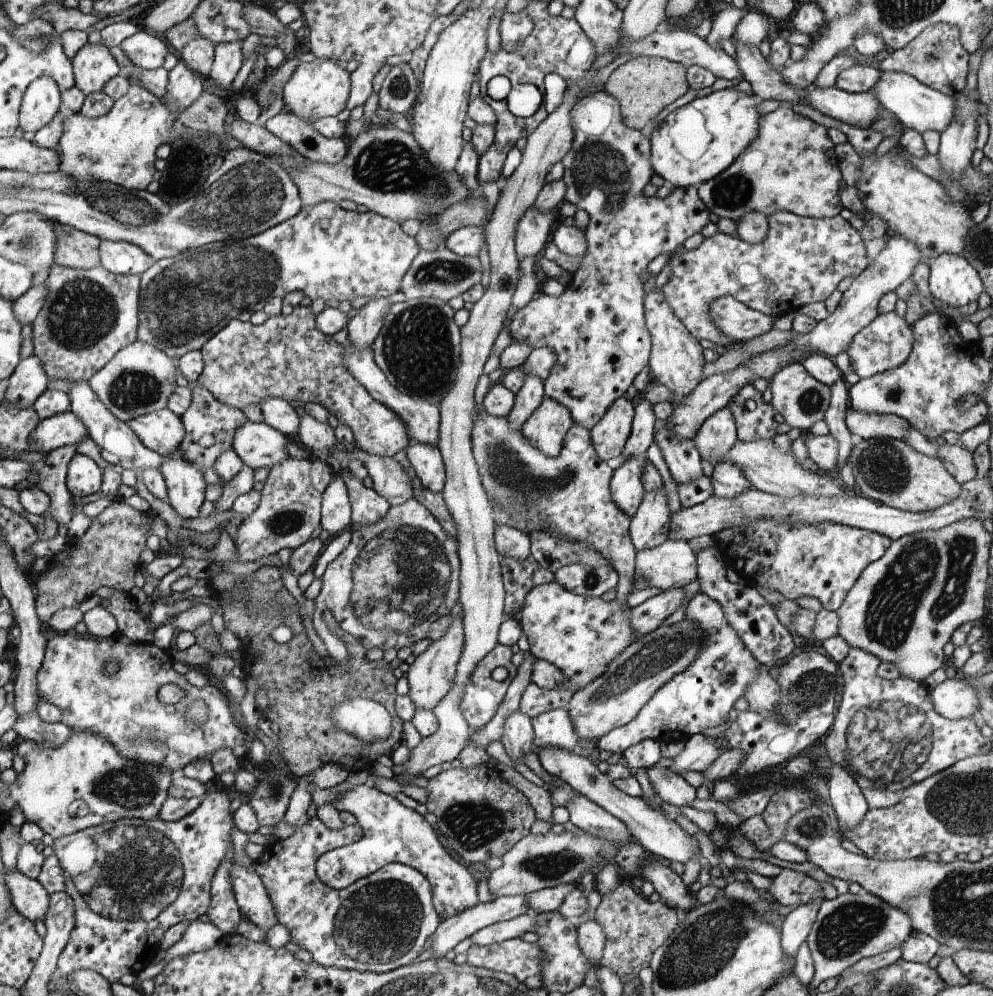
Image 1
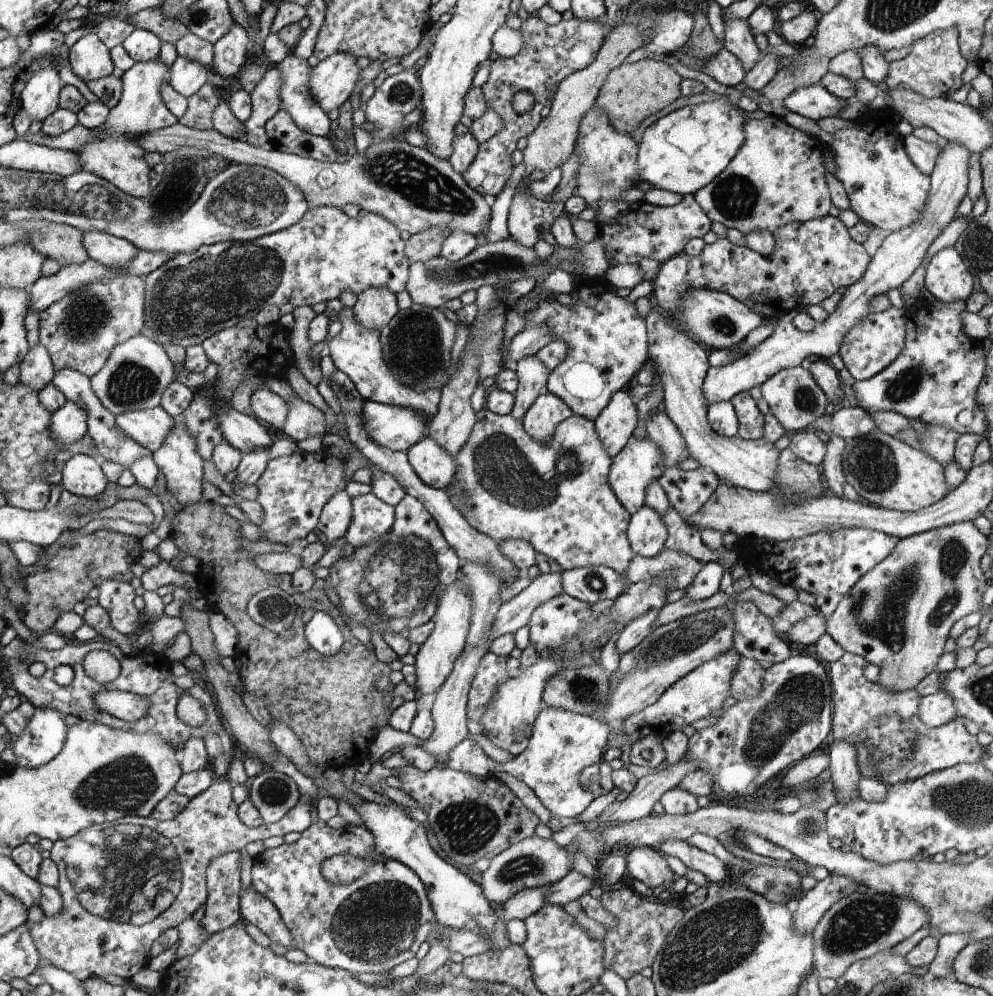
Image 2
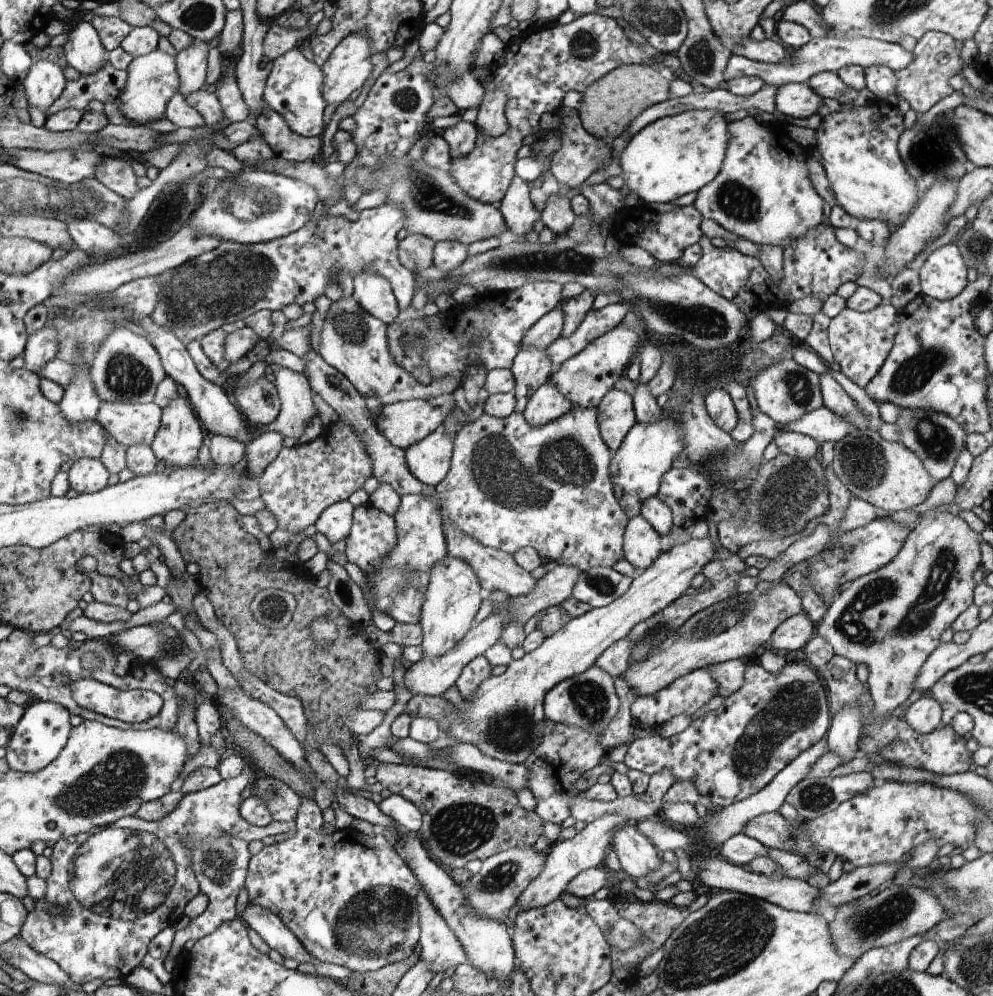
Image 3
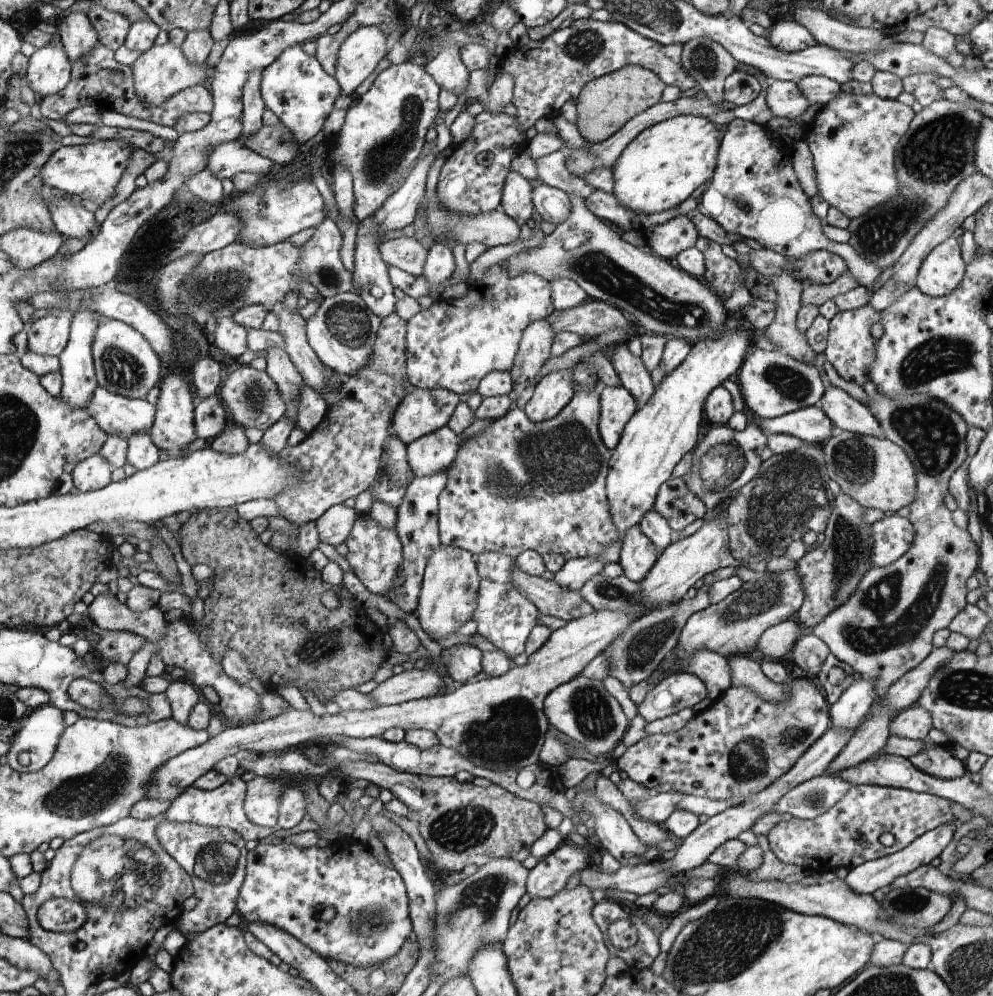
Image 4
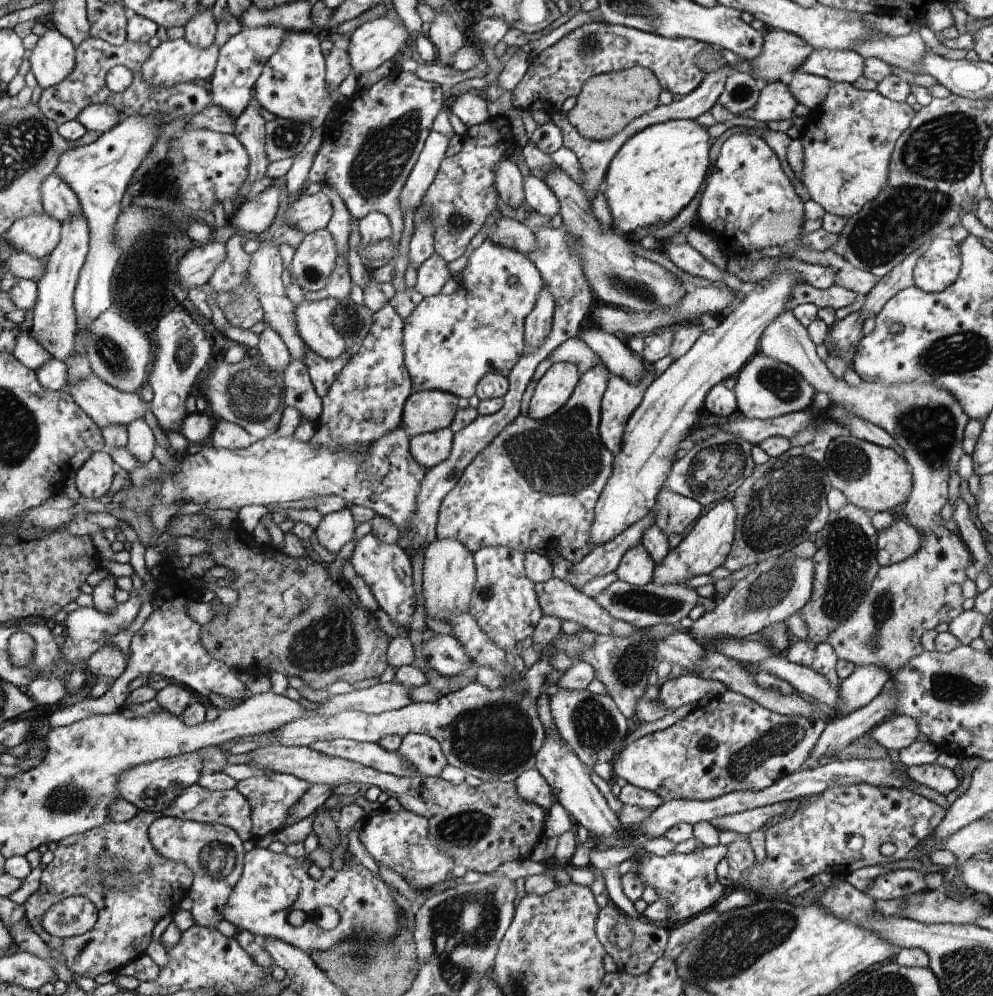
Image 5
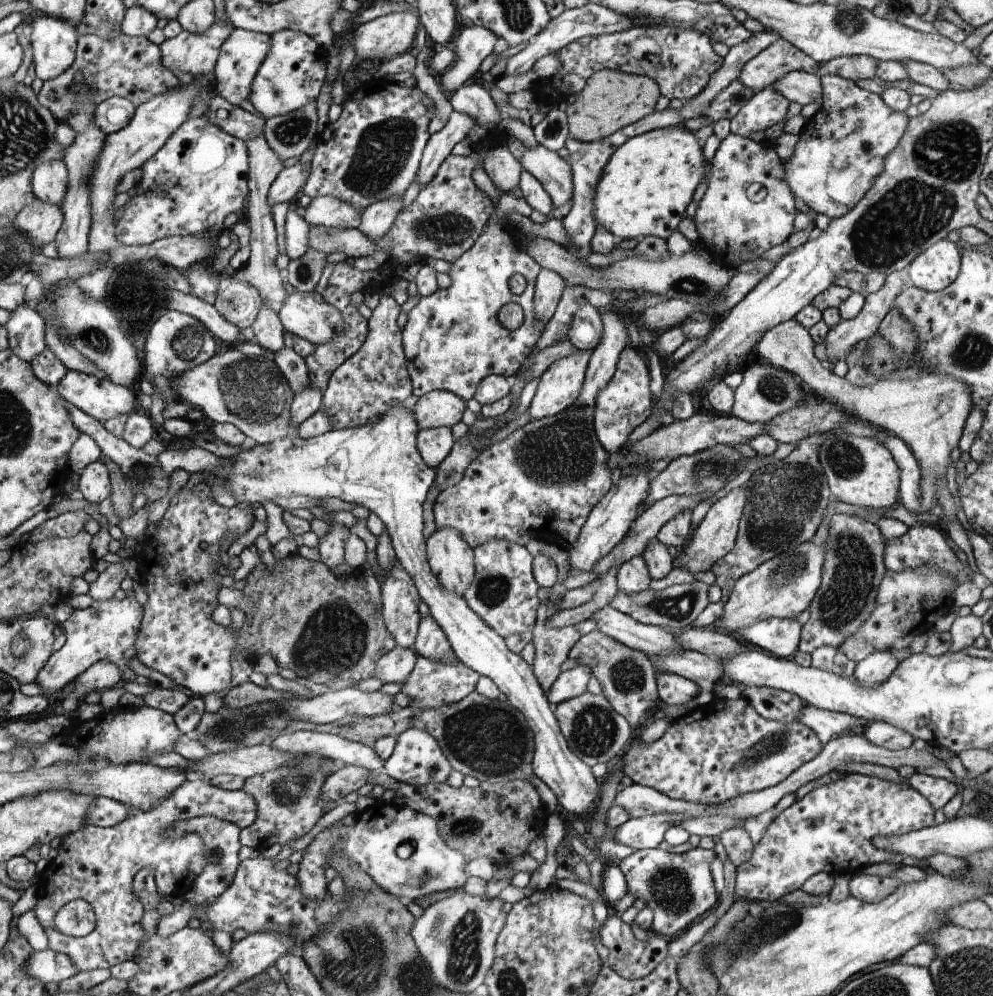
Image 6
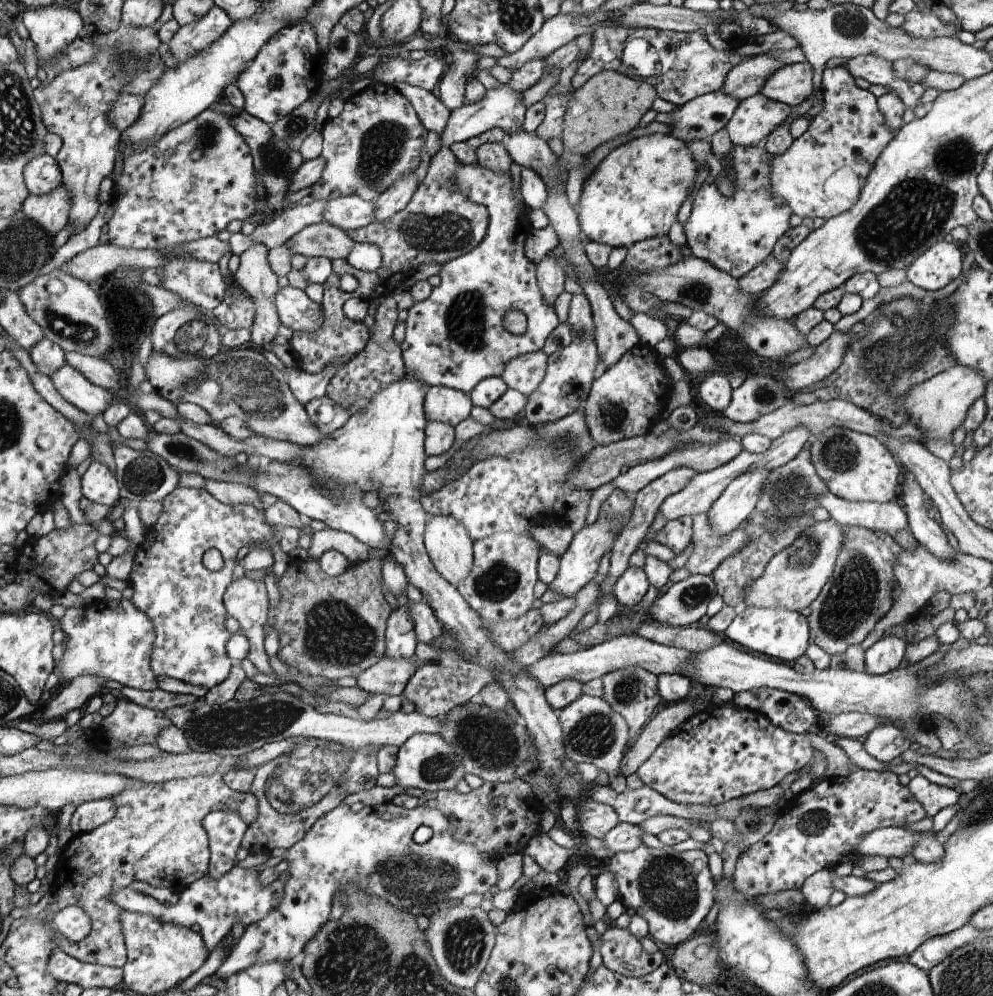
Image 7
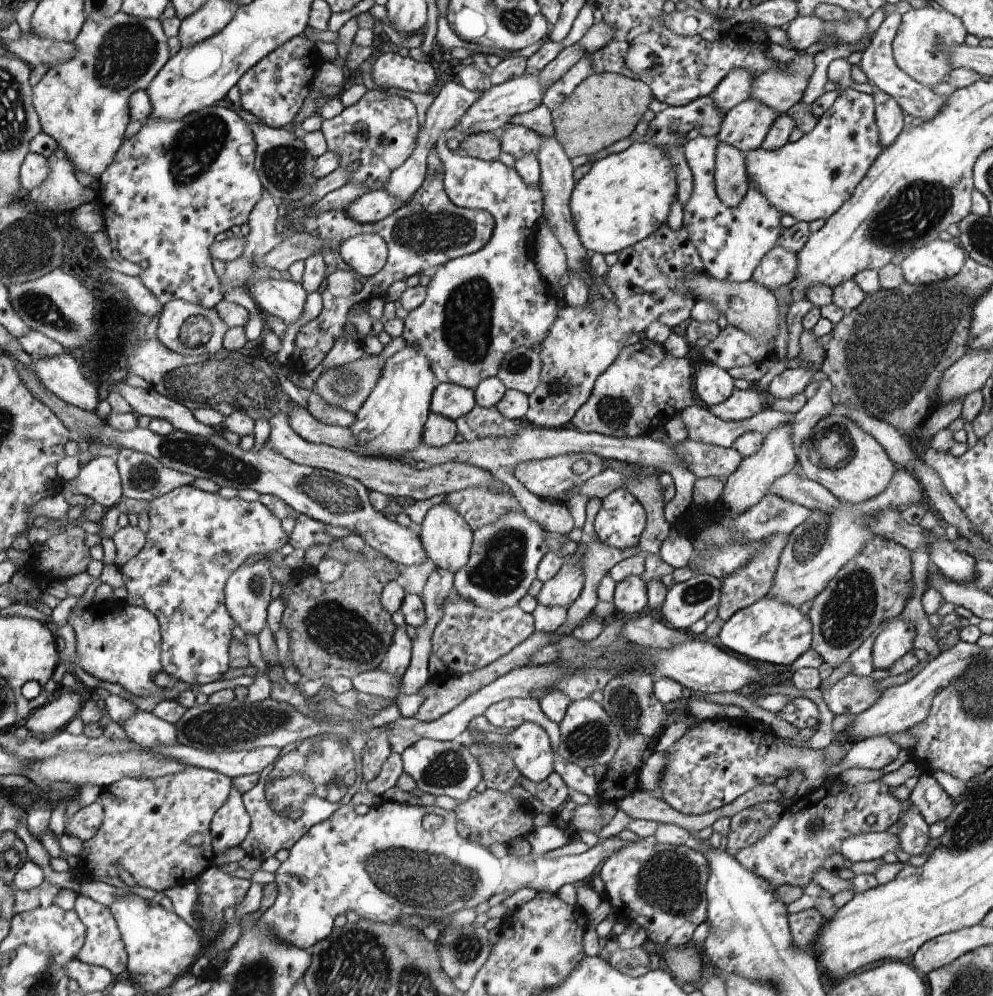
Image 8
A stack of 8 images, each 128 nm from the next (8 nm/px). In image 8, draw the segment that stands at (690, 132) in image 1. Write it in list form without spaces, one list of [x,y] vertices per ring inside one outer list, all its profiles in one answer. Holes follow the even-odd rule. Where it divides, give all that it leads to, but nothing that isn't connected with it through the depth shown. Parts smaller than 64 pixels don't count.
[[[648,140],[596,161],[576,184],[570,206],[581,243],[590,252],[619,253],[656,233],[669,220],[676,196],[677,170],[665,150]]]

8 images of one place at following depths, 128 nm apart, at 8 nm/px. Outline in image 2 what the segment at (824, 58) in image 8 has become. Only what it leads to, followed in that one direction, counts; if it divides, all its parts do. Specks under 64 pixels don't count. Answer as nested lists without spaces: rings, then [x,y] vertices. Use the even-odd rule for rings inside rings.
[[[820,83],[799,88],[784,99],[784,104],[790,111],[816,121],[826,116],[838,116],[848,105],[846,99],[832,94]]]

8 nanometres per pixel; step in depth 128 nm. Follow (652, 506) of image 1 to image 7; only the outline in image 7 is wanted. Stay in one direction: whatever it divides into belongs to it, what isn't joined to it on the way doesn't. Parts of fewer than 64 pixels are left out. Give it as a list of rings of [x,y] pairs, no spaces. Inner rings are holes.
[[[629,567],[620,575],[614,585],[614,596],[624,606],[636,606],[650,588],[649,578],[643,567]]]

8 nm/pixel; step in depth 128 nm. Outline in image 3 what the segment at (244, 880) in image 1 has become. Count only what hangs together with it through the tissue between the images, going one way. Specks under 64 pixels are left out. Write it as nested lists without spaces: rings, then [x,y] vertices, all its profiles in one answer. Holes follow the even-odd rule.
[[[249,903],[242,917],[269,944],[285,958],[297,959],[300,963],[315,962],[308,954],[300,939],[286,926],[286,923],[271,910],[262,910],[258,905]]]

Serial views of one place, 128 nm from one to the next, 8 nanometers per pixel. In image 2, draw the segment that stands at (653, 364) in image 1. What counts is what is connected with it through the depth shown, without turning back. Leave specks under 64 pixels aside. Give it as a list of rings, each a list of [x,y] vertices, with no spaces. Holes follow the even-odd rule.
[[[655,304],[647,314],[649,323],[650,360],[655,366],[657,381],[663,388],[665,413],[674,421],[680,434],[684,437],[689,458],[696,459],[702,467],[706,467],[719,478],[736,488],[766,492],[774,490],[777,484],[777,472],[780,470],[779,451],[773,442],[759,438],[742,438],[716,434],[708,421],[708,400],[702,396],[702,382],[705,382],[708,368],[708,354],[704,348],[688,338],[680,328],[672,322],[670,316],[658,309]]]

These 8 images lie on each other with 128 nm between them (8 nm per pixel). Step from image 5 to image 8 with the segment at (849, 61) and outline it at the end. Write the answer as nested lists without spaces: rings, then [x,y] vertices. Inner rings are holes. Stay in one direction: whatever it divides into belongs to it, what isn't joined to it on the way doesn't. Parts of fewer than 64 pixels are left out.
[[[893,9],[881,23],[878,30],[873,34],[873,38],[868,48],[864,50],[862,59],[858,66],[862,72],[866,74],[868,82],[876,85],[880,91],[889,94],[901,106],[901,109],[914,116],[914,118],[921,118],[923,122],[934,118],[945,105],[945,98],[937,96],[932,91],[931,87],[921,85],[913,78],[910,78],[903,70],[898,68],[893,55],[893,40],[895,39],[897,30],[901,25],[901,14]]]

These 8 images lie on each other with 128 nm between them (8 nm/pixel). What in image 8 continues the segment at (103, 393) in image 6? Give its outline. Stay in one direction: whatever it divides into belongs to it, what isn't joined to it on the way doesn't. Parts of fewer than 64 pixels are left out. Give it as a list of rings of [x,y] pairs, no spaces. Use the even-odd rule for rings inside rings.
[[[68,353],[51,359],[32,358],[37,377],[58,398],[90,412],[98,406],[98,390],[92,382],[80,376],[76,360]]]

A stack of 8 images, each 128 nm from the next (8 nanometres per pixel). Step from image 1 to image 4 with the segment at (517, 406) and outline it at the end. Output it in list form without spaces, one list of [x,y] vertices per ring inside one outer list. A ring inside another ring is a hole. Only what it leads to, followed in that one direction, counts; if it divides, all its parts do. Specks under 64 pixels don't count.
[[[538,319],[529,324],[521,338],[510,374],[514,381],[512,394],[516,394],[515,402],[522,410],[537,386],[540,368],[551,357],[550,346],[554,336],[552,324],[546,319]]]

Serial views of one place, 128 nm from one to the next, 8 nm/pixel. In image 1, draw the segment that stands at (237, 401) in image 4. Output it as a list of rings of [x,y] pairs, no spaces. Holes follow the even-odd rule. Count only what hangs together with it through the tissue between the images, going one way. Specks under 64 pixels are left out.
[[[266,398],[266,401],[260,404],[260,408],[265,424],[282,432],[288,438],[295,439],[301,427],[301,420],[292,404],[285,399]]]

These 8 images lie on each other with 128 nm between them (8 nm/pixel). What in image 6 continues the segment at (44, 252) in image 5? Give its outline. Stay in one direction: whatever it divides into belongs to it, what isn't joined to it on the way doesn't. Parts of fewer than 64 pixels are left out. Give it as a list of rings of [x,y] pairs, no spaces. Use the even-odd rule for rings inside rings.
[[[34,198],[18,214],[13,225],[16,230],[28,236],[36,248],[42,248],[55,240],[64,222],[65,215],[60,206]]]

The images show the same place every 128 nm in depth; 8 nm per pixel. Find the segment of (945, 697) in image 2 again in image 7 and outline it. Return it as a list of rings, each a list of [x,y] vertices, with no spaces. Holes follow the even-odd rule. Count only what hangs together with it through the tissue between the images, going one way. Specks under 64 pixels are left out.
[[[886,723],[876,726],[867,735],[863,742],[866,752],[882,762],[890,762],[898,758],[908,747],[910,740],[902,728]]]

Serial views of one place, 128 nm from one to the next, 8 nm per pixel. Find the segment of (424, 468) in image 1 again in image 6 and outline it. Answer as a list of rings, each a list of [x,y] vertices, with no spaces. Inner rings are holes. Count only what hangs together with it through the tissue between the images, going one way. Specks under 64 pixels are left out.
[[[450,427],[426,429],[417,434],[417,449],[426,464],[440,466],[441,462],[452,452],[452,432]]]

